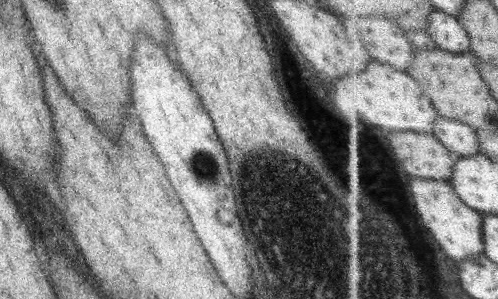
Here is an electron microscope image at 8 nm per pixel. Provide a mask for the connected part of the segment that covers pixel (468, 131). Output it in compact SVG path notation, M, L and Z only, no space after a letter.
M439 116L433 133L452 151L457 160L480 152L476 129L463 122Z

